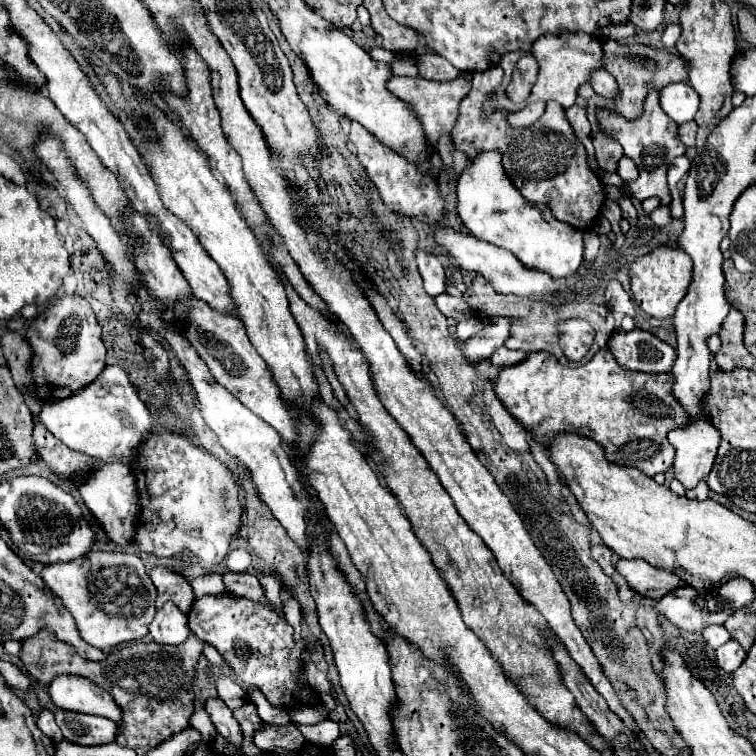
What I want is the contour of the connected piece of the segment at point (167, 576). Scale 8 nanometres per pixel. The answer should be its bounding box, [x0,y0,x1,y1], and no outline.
[149,566,193,612]

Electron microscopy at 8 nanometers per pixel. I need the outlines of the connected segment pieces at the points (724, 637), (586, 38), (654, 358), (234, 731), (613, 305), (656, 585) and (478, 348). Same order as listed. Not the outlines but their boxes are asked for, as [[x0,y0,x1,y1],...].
[[703,626,731,648],[529,32,603,108],[607,328,677,372],[205,698,241,748],[605,280,635,318],[615,558,685,600],[461,316,515,364]]

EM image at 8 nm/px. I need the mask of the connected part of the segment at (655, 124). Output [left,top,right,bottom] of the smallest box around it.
[597,90,685,204]

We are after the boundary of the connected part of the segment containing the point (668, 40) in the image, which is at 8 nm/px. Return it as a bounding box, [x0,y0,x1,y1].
[663,24,681,50]

